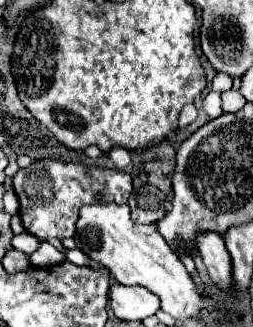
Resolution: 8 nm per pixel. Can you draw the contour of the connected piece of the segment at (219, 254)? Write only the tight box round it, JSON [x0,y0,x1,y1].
[196,232,232,290]

